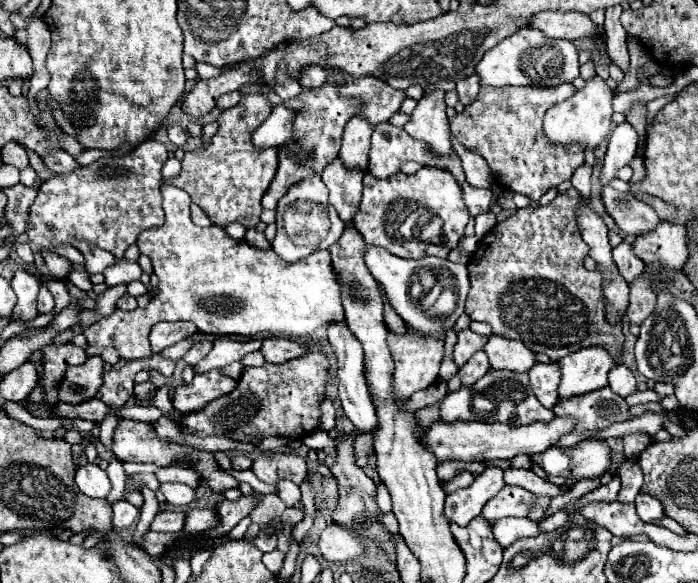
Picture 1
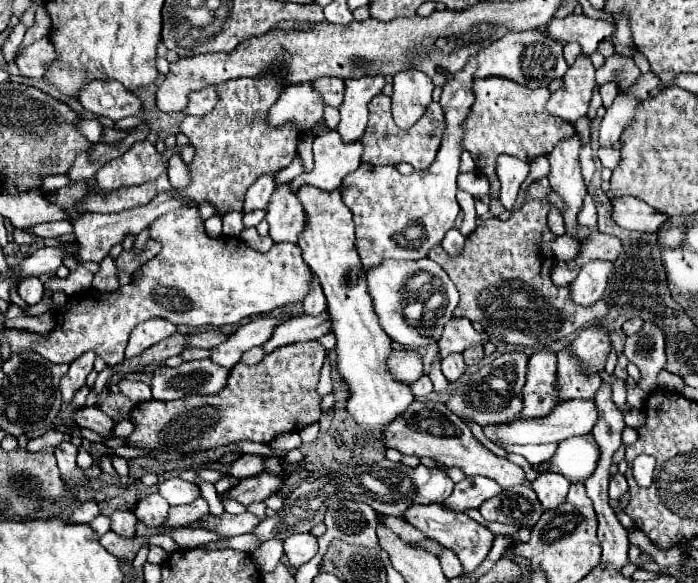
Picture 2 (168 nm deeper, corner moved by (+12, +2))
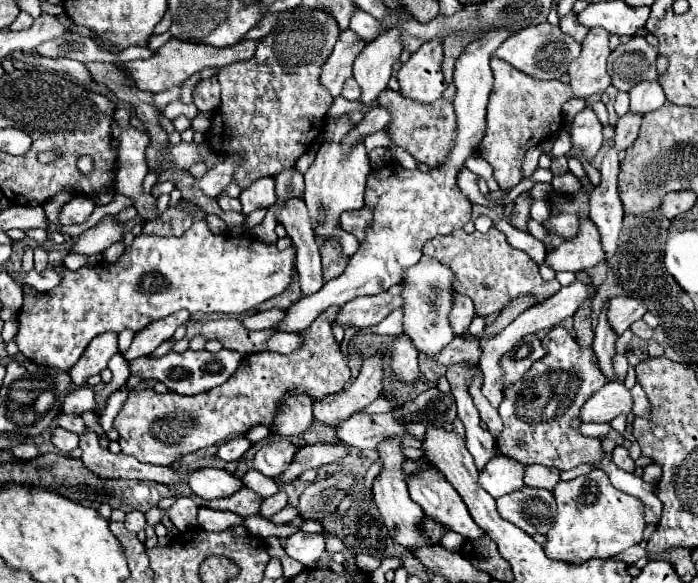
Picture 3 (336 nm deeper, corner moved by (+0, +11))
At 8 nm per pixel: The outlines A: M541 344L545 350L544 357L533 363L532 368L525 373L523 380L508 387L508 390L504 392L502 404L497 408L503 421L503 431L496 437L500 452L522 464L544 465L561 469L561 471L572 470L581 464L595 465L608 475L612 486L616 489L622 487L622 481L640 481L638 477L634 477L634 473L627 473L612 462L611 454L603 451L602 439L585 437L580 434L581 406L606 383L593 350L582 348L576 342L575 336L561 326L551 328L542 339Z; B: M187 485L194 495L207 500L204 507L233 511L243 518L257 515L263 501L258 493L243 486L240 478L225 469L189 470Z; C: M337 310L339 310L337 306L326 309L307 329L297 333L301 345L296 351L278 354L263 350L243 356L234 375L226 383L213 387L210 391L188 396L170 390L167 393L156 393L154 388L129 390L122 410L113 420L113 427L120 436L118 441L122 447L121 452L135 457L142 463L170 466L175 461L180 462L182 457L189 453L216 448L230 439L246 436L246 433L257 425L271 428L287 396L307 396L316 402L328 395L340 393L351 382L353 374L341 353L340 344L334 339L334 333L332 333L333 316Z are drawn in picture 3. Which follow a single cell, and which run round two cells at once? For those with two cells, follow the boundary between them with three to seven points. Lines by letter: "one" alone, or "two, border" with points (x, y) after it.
A: one
B: two, border (243, 486), (230, 495), (207, 500)
C: one

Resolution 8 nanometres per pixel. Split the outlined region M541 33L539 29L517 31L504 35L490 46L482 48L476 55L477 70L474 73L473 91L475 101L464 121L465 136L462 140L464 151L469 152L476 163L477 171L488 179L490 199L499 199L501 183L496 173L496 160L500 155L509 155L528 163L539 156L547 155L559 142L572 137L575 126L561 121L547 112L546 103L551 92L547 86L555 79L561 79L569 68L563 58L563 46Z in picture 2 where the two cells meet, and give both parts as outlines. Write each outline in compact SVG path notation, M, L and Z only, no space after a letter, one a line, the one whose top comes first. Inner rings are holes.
M539 29L508 33L478 52L475 79L501 77L530 89L547 87L555 79L563 78L569 68L563 58L562 44L554 40Z
M491 77L474 79L473 91L475 101L464 121L462 147L474 159L477 171L488 179L490 199L499 199L501 183L496 173L496 160L500 155L530 163L549 154L565 138L572 137L575 126L547 112L546 103L551 96L547 87L530 89L513 80Z

